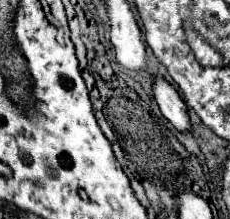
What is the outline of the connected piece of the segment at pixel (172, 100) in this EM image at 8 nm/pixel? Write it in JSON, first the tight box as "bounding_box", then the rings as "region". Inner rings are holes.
{"bounding_box":[152,75,190,131],"region":[[[152,75],[152,93],[154,101],[158,103],[162,115],[178,129],[178,131],[188,131],[190,129],[190,119],[188,119],[188,107],[180,99],[178,91],[160,75]]]}

